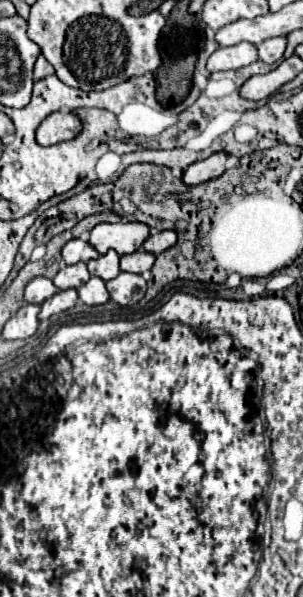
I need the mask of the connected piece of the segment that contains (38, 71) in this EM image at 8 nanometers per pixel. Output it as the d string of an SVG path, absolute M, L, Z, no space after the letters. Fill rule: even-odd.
M40 54L38 60L36 60L36 64L34 64L34 80L42 80L42 78L46 78L46 76L50 76L50 74L54 74L54 68L52 68L52 64Z

